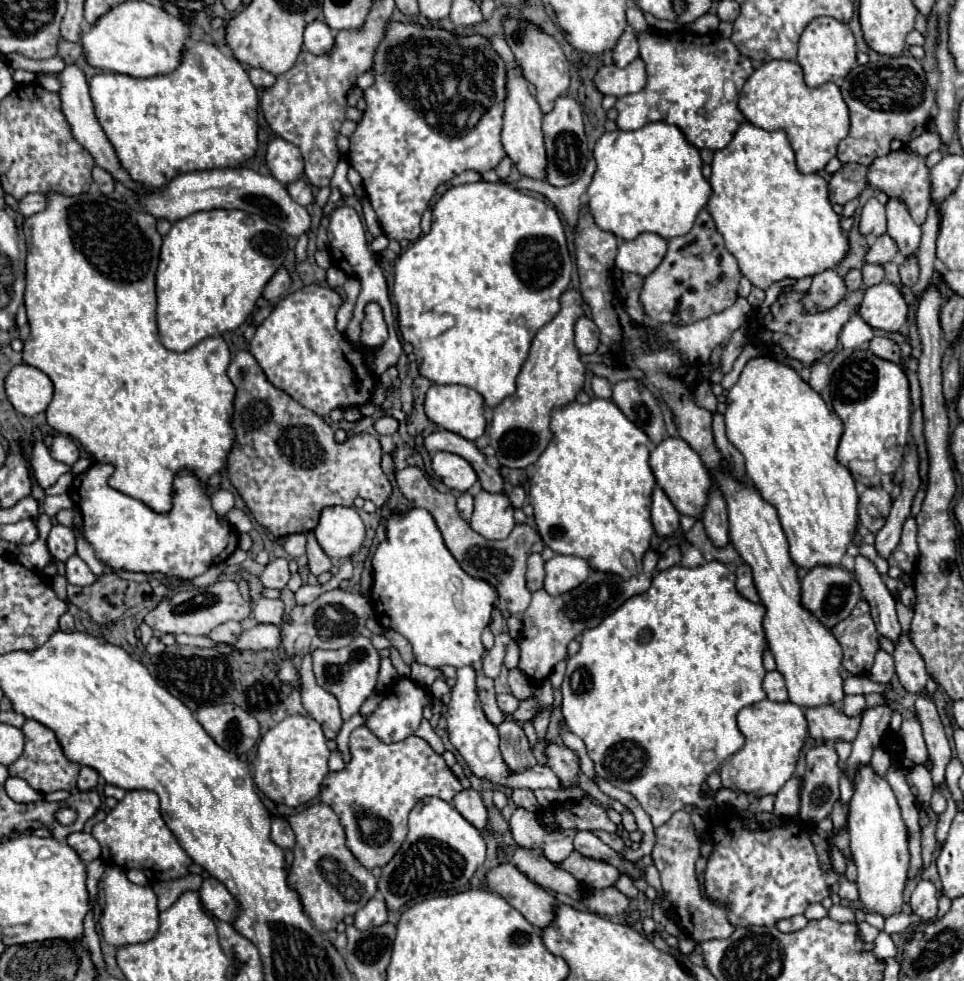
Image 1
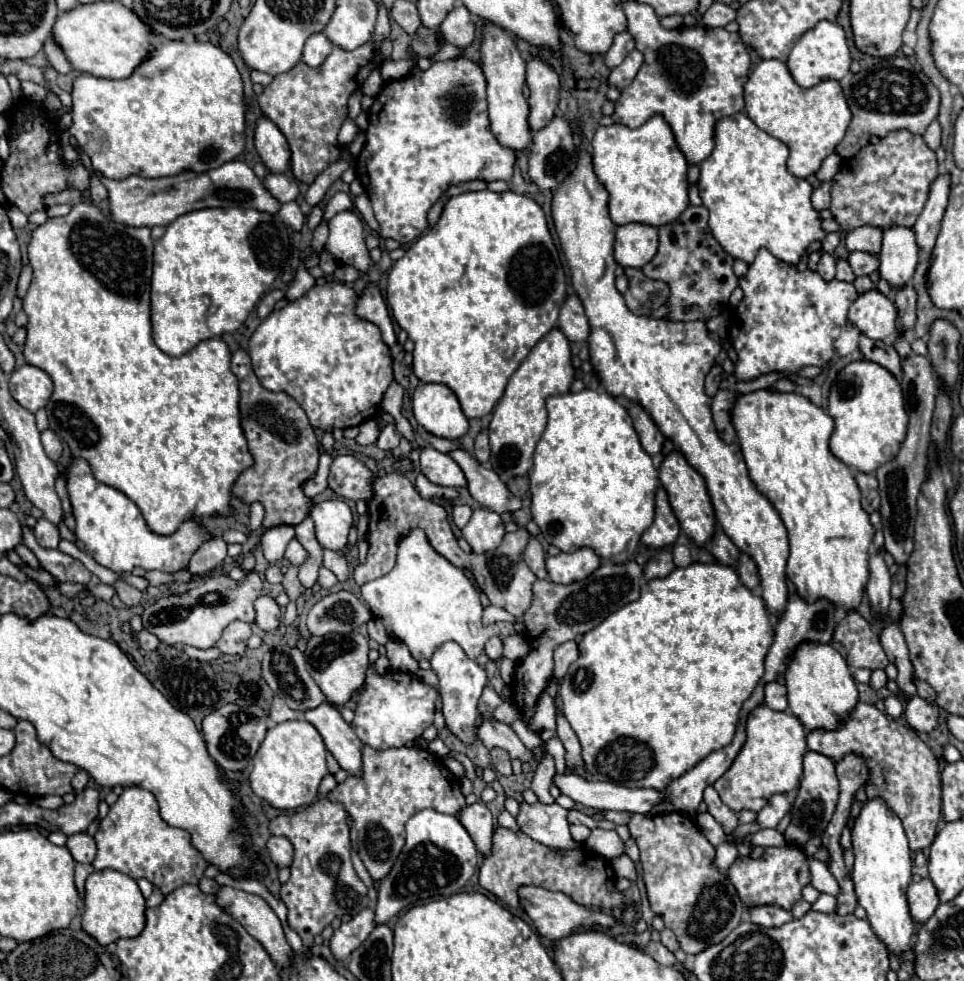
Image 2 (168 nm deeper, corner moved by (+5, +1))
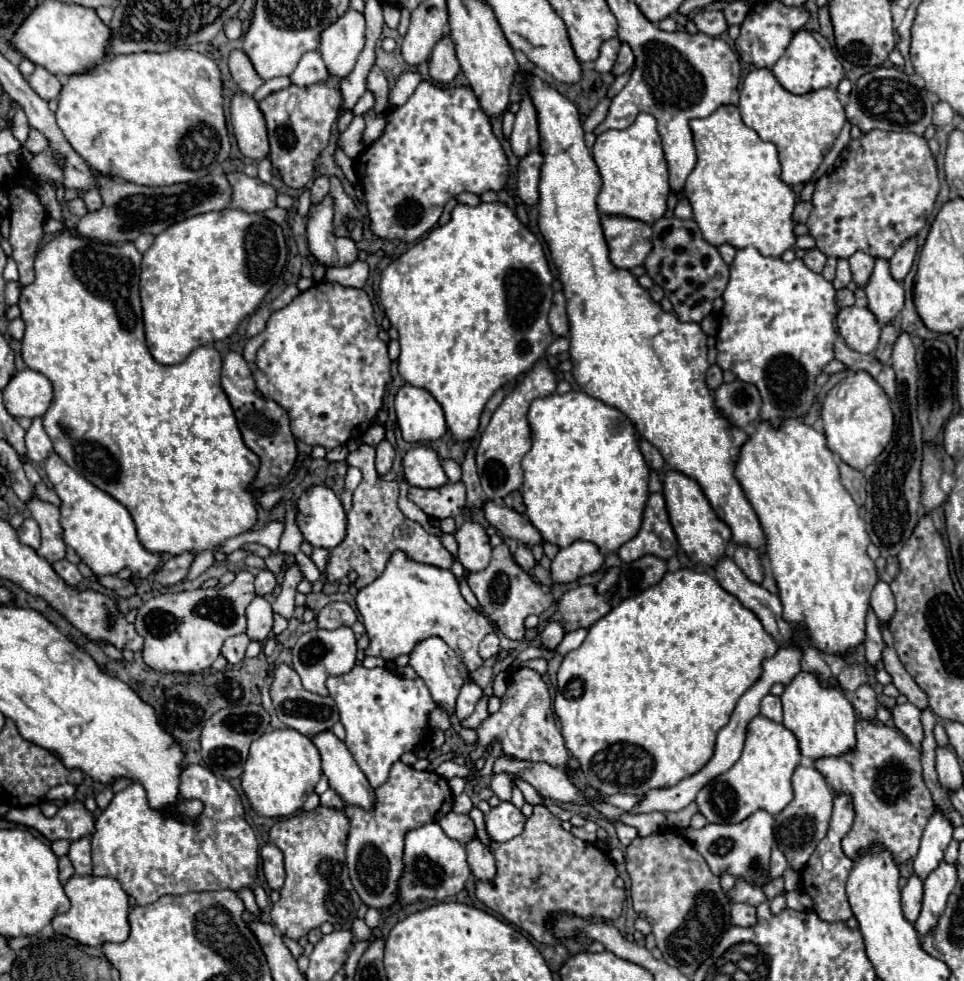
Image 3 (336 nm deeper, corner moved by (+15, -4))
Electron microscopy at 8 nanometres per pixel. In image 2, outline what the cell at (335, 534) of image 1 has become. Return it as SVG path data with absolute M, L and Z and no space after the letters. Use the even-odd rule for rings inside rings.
M341 499L321 501L311 509L311 519L315 521L315 537L321 547L339 551L347 545L347 535L353 525L351 509Z

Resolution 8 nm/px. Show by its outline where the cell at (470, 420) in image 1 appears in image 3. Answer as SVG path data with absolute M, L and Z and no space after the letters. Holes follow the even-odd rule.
M405 384L395 396L395 412L407 442L433 442L447 432L441 404L423 388Z

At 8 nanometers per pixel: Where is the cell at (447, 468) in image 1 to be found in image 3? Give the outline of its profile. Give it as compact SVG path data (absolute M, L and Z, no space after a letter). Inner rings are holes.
M411 448L403 456L403 472L407 482L419 488L441 488L441 484L449 482L437 452L431 448Z

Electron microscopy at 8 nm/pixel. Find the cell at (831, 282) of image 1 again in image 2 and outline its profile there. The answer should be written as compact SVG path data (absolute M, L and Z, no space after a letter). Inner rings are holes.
M823 253L819 263L817 263L817 273L823 275L825 281L831 281L835 277L835 255L833 253Z

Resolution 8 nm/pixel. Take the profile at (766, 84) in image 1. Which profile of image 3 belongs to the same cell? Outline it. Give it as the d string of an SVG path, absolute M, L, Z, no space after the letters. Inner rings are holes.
M767 68L751 70L741 88L739 112L743 122L753 128L761 140L773 142L779 152L779 160L783 166L781 180L789 186L805 184L827 152L831 150L833 142L837 140L843 124L845 124L845 110L837 98L837 92L831 88L819 88L809 94L797 96L787 92Z

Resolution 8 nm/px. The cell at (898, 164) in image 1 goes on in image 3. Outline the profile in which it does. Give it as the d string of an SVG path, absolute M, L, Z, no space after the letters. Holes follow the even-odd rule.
M871 130L859 140L851 140L835 164L817 180L813 192L813 212L807 220L809 234L815 238L817 248L825 256L849 258L853 252L863 250L873 258L891 258L897 246L915 236L933 210L939 192L939 178L935 160L927 146L927 140L911 132L885 132Z

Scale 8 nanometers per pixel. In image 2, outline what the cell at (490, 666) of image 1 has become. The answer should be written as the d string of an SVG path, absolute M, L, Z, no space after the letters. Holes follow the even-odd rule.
M491 637L491 639L485 643L485 653L489 655L489 659L499 661L501 655L503 655L503 641L501 641L501 637Z

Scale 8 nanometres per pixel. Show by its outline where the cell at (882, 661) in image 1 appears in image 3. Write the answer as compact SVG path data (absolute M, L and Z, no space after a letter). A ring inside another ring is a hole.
M863 684L857 688L855 698L853 698L853 706L859 712L861 718L875 718L875 710L877 710L877 696L875 690L869 684Z

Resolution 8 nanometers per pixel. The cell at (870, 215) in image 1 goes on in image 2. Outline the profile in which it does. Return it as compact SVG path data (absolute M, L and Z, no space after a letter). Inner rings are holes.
M859 227L845 237L845 247L849 251L865 251L871 255L879 255L879 251L881 251L881 229Z

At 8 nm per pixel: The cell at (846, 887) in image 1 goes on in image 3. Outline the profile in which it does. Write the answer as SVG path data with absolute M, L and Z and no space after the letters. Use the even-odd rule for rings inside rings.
M857 718L855 732L857 732L857 744L853 750L849 750L847 754L841 754L841 756L825 756L821 760L813 760L813 766L833 786L835 794L843 794L843 792L853 794L855 822L853 822L853 828L849 830L849 834L841 840L841 848L843 848L845 856L855 858L859 852L865 852L871 842L881 842L893 854L897 864L913 860L913 856L917 856L917 852L919 852L919 842L921 842L923 830L927 826L927 820L933 814L933 798L921 776L921 762L919 762L921 752L917 748L913 748L913 744L909 744L907 738L901 732L897 732L897 728L891 728L881 722L875 724L871 720Z

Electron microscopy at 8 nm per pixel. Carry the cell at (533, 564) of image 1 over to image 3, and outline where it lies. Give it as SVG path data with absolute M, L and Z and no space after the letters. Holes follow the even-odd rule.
M519 544L519 548L515 550L515 562L517 562L525 572L529 572L529 570L535 566L535 558L533 558L531 550L529 550L525 544Z

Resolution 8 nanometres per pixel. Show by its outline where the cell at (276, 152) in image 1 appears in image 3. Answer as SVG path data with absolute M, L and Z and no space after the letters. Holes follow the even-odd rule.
M237 92L231 100L231 124L243 156L253 160L263 160L269 156L269 140L265 118L257 106L257 102Z

